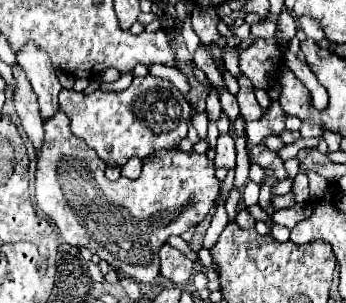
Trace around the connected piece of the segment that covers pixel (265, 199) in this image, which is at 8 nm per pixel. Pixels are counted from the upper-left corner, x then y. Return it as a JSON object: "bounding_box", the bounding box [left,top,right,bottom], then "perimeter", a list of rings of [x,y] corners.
{"bounding_box":[260,171,276,219],"perimeter":[[[266,171],[266,175],[268,175],[268,179],[264,181],[264,185],[262,185],[262,191],[260,191],[260,207],[266,211],[266,215],[272,219],[272,215],[274,215],[274,207],[272,207],[272,195],[270,195],[270,187],[272,187],[272,183],[276,181],[276,177],[274,177],[274,173],[272,171]]]}

